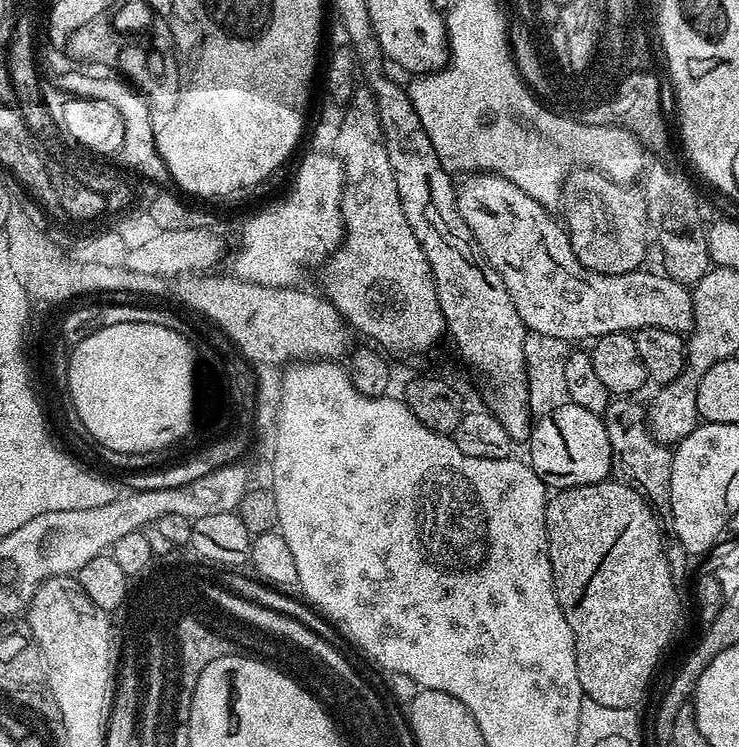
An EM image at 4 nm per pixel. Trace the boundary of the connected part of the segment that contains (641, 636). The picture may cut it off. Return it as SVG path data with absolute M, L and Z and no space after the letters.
M609 478L591 484L590 486L574 486L553 491L548 497L546 506L546 534L548 535L548 553L550 554L550 566L554 578L554 590L558 598L558 606L570 622L570 630L574 634L574 646L576 647L576 661L578 662L578 682L582 686L585 697L602 706L614 706L615 708L632 708L644 696L672 635L676 632L676 623L680 620L680 596L676 593L678 581L672 577L672 571L668 565L668 556L664 553L665 535L660 522L653 514L651 506L643 500L630 486L619 484L615 478Z

